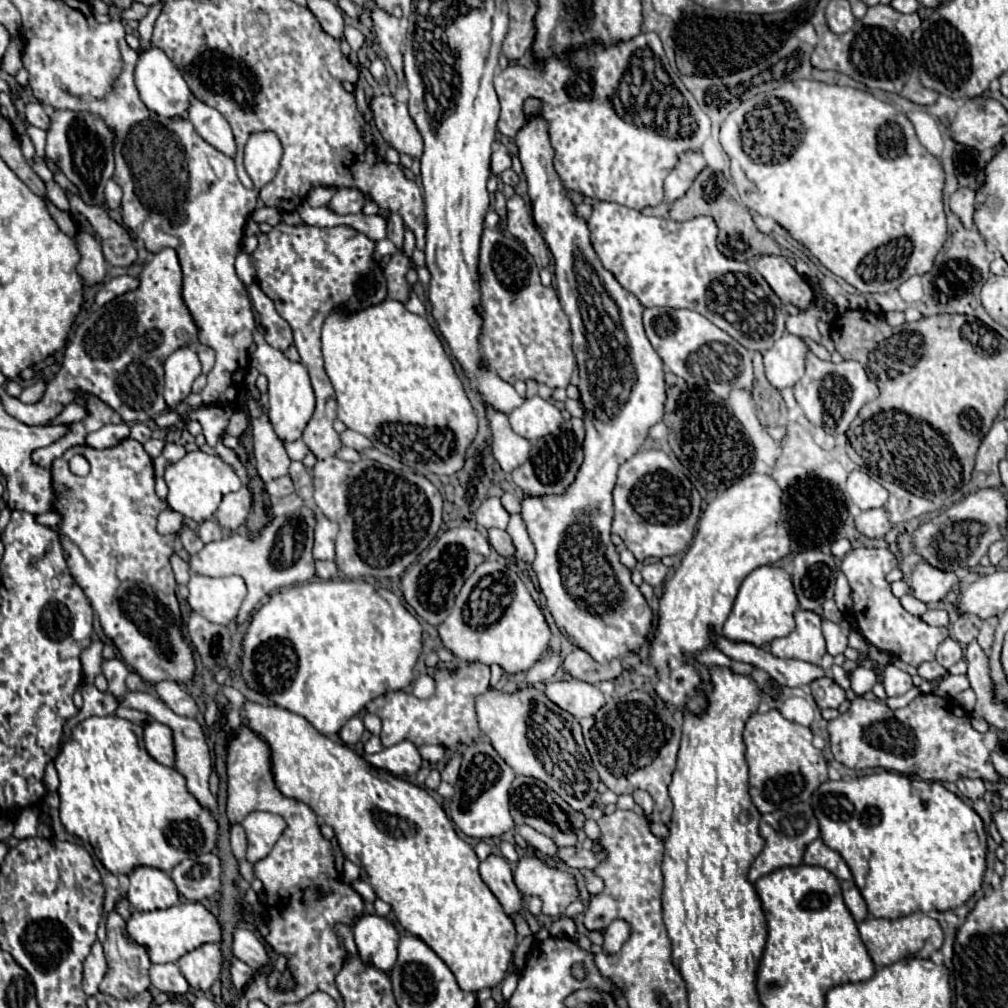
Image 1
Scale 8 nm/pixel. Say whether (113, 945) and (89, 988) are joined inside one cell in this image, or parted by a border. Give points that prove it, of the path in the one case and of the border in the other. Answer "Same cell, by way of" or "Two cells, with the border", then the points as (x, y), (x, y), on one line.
Two cells, with the border (99, 993), (99, 985), (102, 983), (102, 980), (104, 979), (104, 976), (107, 974), (108, 971), (108, 965), (103, 953), (103, 943)

